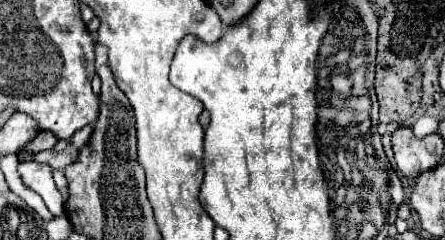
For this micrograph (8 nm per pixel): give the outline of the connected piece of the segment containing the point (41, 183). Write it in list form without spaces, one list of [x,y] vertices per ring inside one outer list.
[[[19,160],[17,172],[23,180],[23,184],[27,188],[31,188],[33,192],[37,192],[51,214],[55,216],[63,216],[65,214],[65,206],[63,206],[63,196],[57,190],[55,182],[53,182],[53,170],[47,164],[39,164],[39,162],[27,162],[27,160]]]

